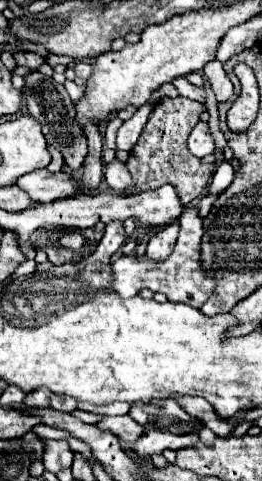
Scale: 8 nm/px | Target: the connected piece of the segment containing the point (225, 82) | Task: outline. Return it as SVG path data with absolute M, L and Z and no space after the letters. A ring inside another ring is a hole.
M210 61L210 63L204 65L202 73L204 73L204 77L208 79L208 83L210 83L210 87L212 87L216 99L218 99L220 103L222 103L222 101L228 101L230 95L232 95L232 91L234 91L234 87L232 87L232 81L228 79L228 75L226 75L222 63L220 63L220 61Z

